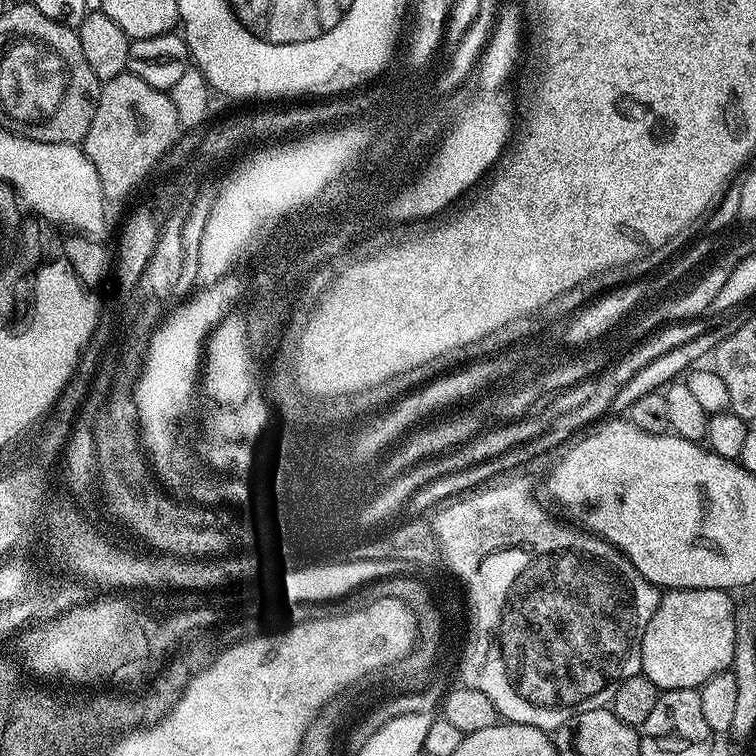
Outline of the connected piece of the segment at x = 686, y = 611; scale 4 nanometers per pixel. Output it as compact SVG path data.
M674 588L661 595L658 610L654 618L650 618L650 626L646 626L646 634L642 638L642 674L650 678L656 688L665 692L699 689L719 672L731 669L738 612L732 609L732 600L728 596L731 595L722 588Z

